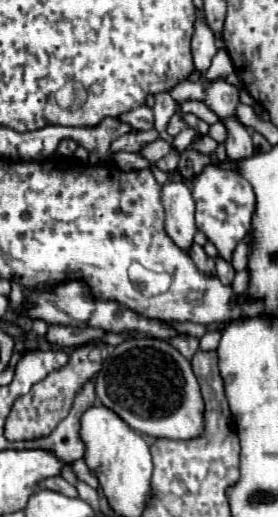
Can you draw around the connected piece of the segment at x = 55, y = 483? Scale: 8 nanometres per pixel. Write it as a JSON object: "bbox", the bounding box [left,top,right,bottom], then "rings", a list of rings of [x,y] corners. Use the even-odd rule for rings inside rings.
{"bbox":[39,477,77,497],"rings":[[[49,477],[49,479],[41,479],[41,483],[39,483],[39,489],[51,489],[51,491],[59,491],[59,493],[63,493],[63,495],[67,495],[67,497],[77,497],[77,491],[75,491],[75,487],[73,485],[69,485],[63,477]]]}

